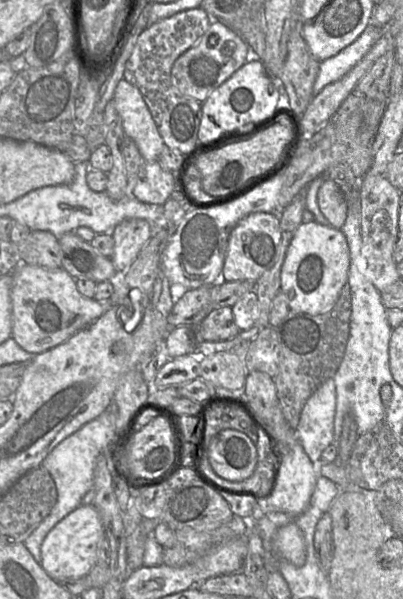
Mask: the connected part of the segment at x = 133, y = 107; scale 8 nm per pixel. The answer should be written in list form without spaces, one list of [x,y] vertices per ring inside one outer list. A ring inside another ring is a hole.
[[[122,79],[115,89],[113,101],[125,137],[133,140],[144,161],[158,162],[165,144],[139,90]]]

